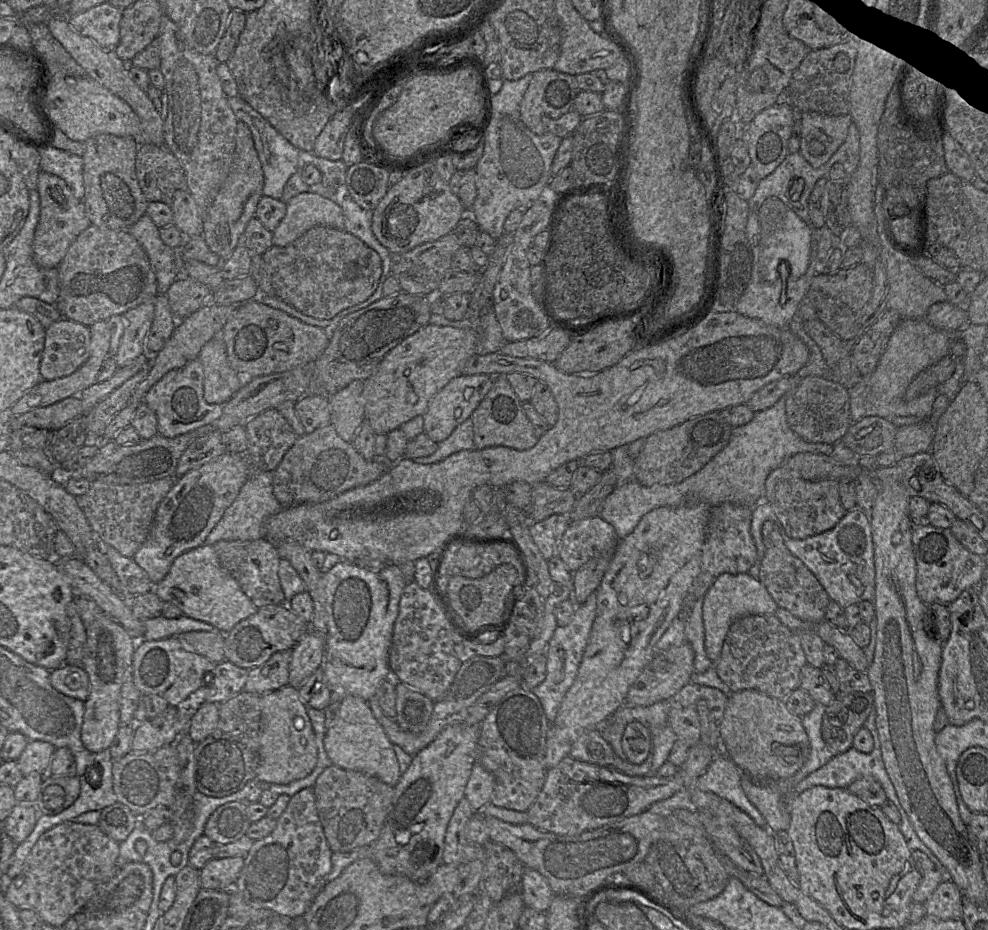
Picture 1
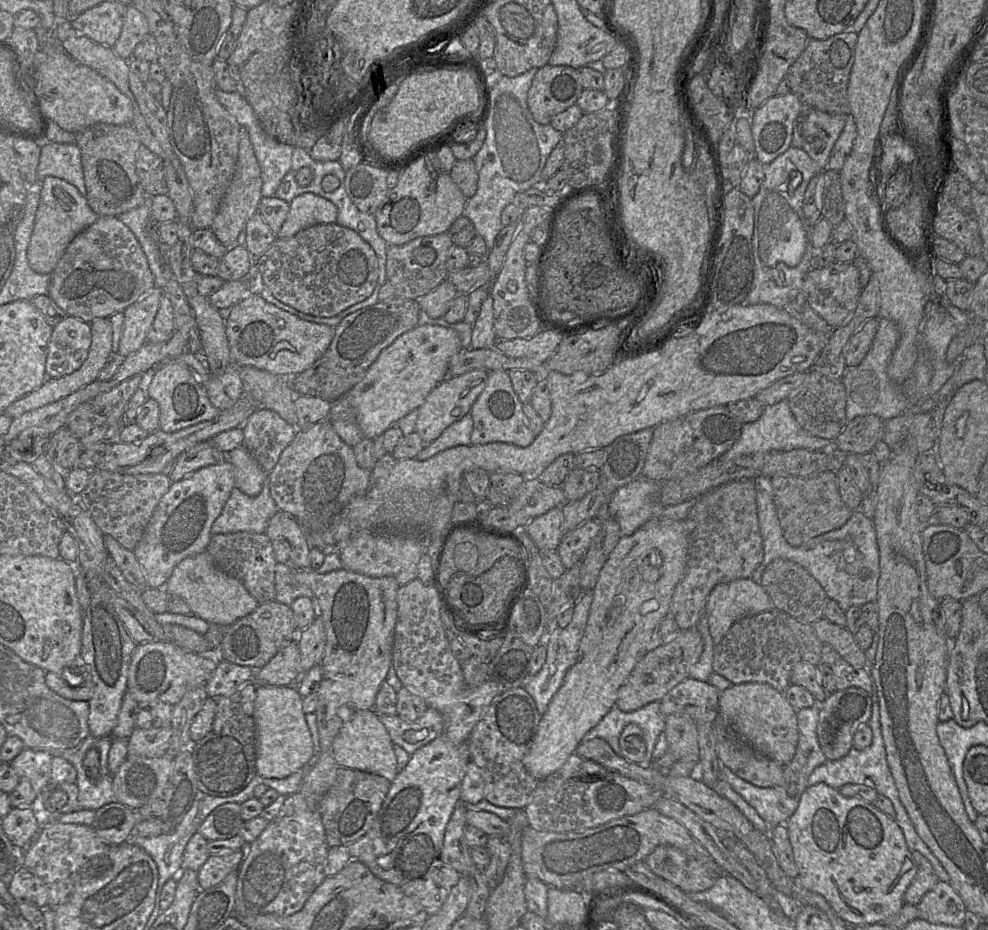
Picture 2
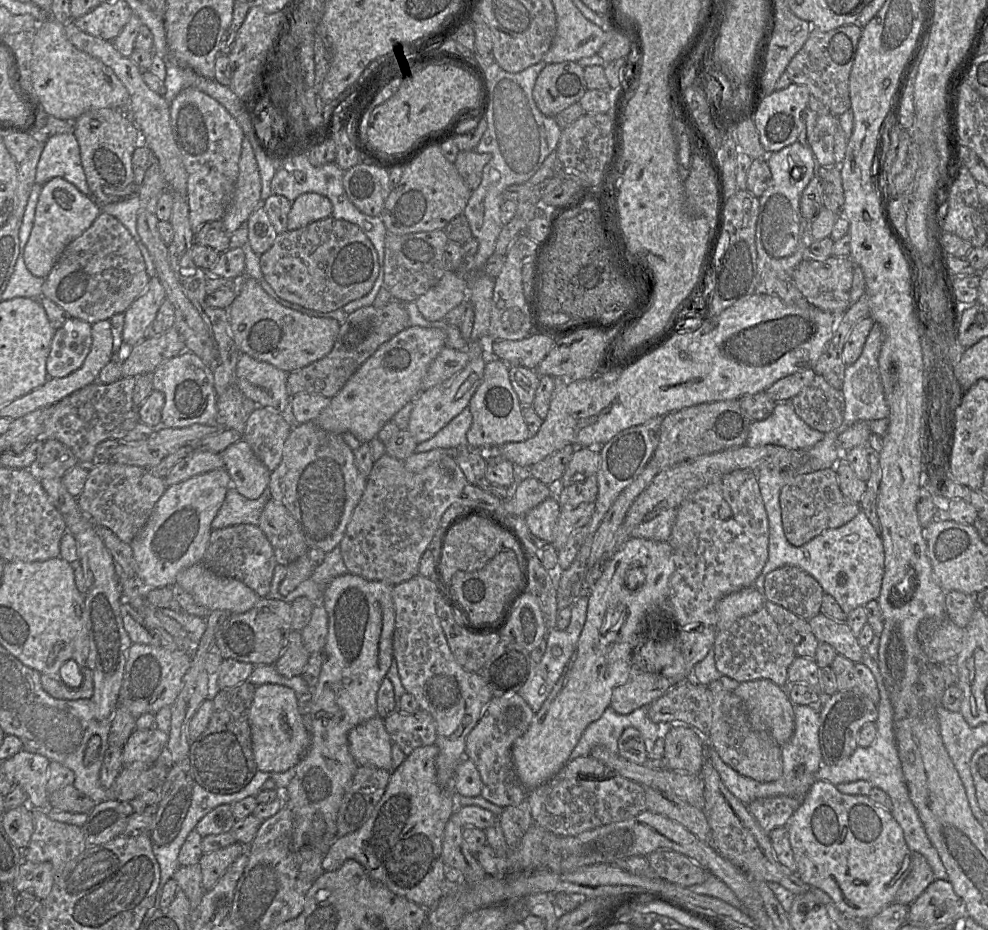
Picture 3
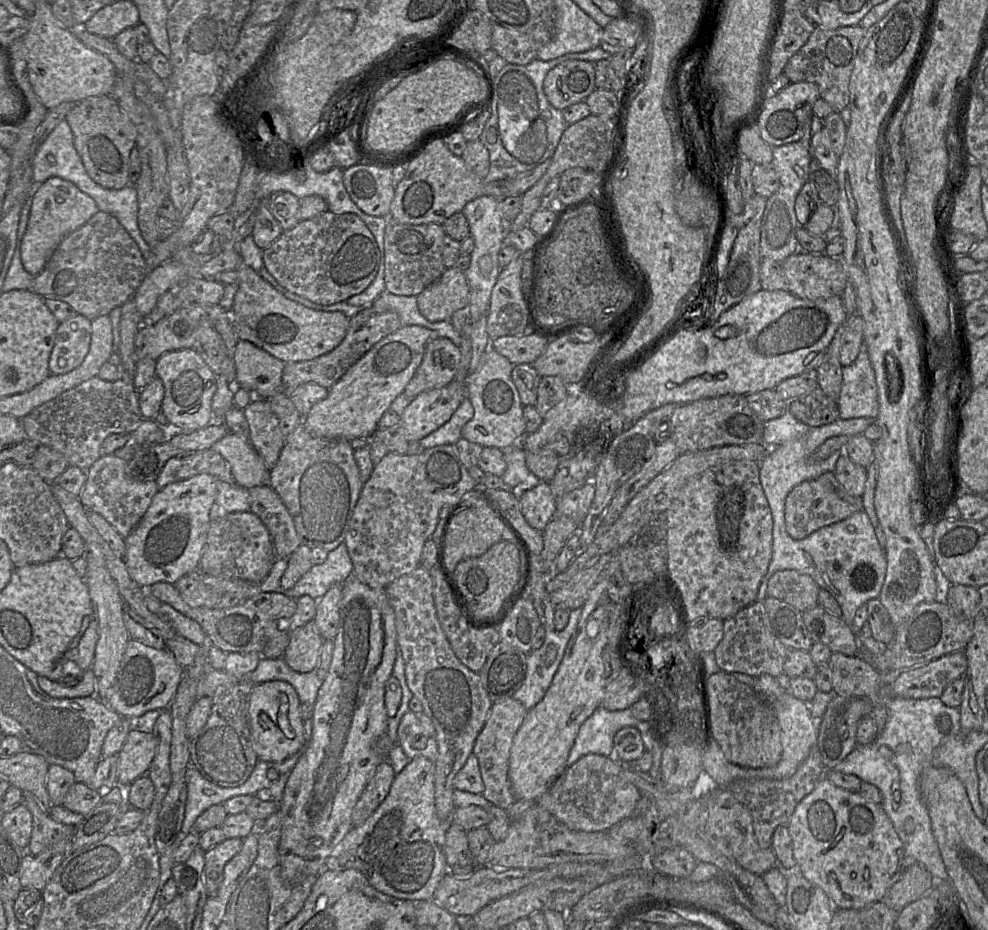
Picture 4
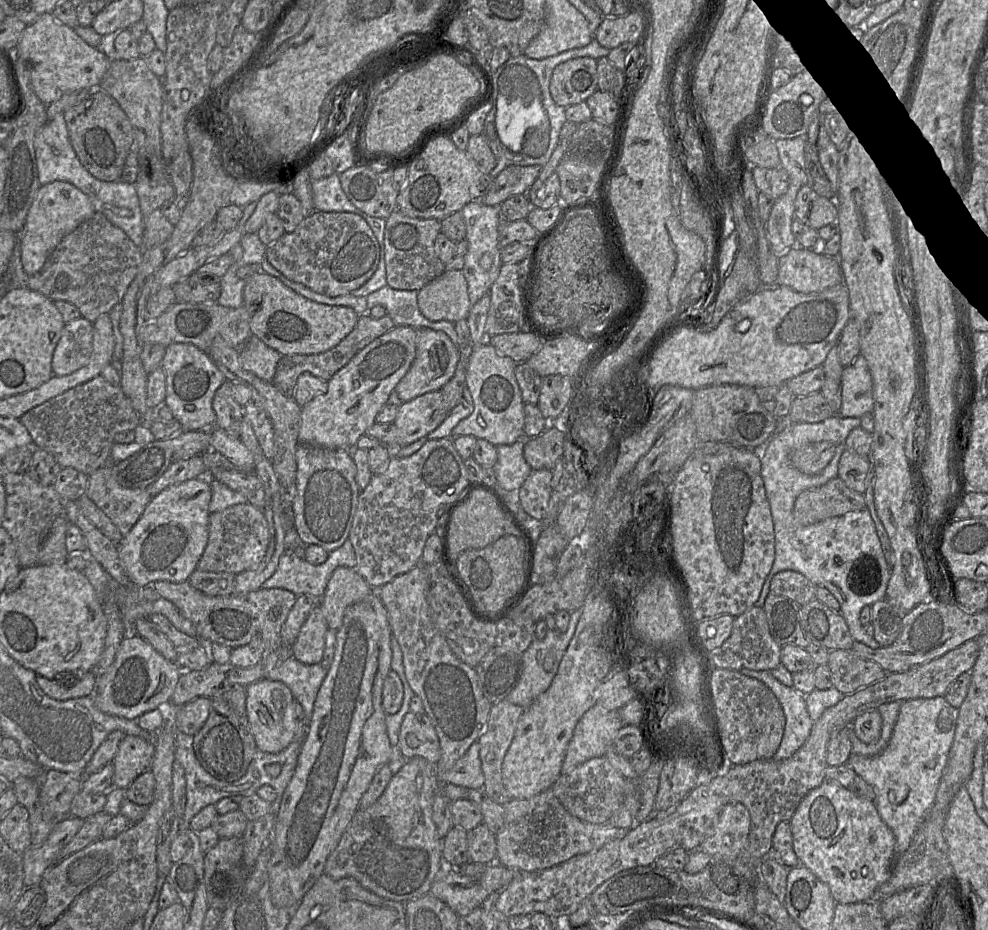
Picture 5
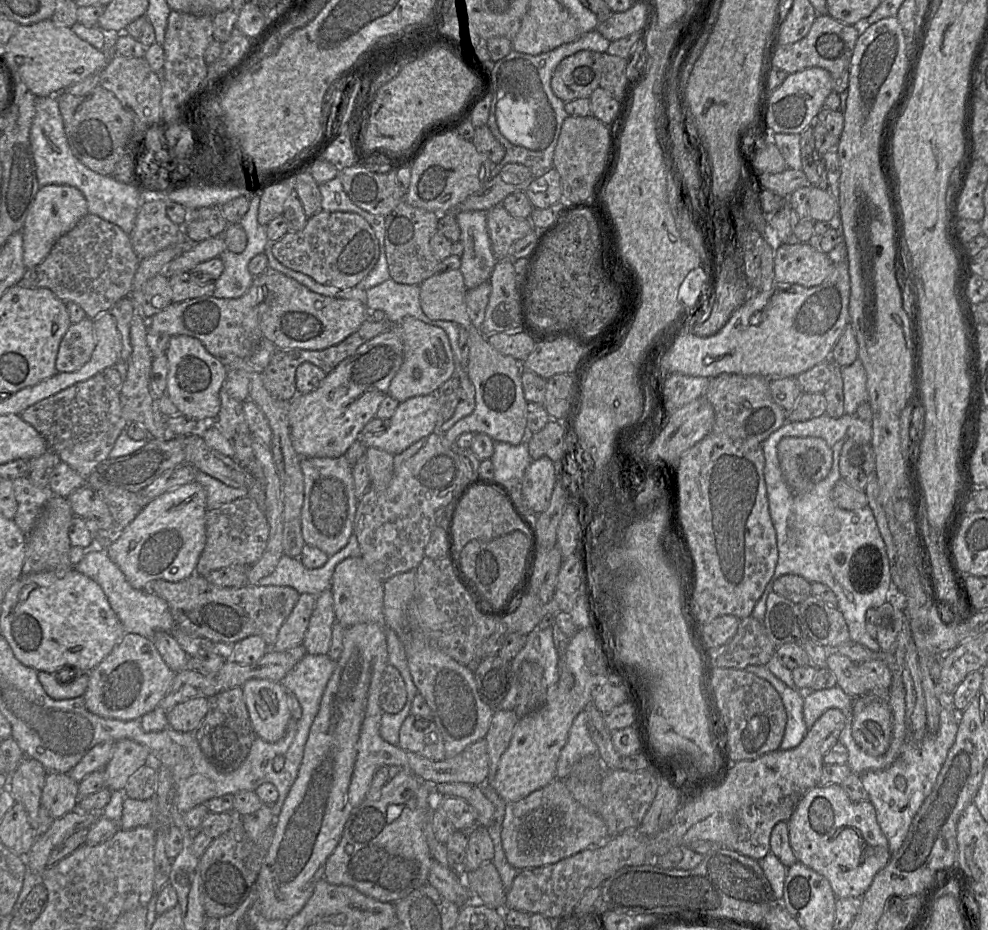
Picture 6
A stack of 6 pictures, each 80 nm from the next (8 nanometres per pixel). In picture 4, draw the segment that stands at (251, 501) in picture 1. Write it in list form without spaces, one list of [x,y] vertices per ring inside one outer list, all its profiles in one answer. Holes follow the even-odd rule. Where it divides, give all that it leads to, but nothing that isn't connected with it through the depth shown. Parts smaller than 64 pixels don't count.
[[[218,480],[217,490],[217,497],[210,509],[210,520],[220,519],[232,512],[251,511],[248,489]]]

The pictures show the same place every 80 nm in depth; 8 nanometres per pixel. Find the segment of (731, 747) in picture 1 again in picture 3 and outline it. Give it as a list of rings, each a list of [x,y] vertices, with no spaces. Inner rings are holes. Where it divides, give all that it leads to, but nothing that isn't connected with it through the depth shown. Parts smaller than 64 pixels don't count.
[[[769,679],[741,684],[733,693],[746,706],[751,727],[766,732],[782,747],[791,739],[794,729],[794,704],[782,687]]]

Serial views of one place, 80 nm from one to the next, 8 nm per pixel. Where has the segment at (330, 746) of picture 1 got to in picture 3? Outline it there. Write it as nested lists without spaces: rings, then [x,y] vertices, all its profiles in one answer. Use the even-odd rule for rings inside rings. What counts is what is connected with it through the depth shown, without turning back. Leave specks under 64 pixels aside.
[[[377,716],[354,727],[348,734],[348,745],[359,766],[374,766],[393,771],[393,742],[382,718]]]

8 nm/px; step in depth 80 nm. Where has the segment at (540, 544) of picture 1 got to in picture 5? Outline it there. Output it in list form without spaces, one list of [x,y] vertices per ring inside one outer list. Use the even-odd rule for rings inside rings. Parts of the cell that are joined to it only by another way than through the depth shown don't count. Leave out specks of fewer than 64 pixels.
[[[533,470],[519,489],[519,499],[524,511],[537,521],[546,516],[552,495],[552,470]]]

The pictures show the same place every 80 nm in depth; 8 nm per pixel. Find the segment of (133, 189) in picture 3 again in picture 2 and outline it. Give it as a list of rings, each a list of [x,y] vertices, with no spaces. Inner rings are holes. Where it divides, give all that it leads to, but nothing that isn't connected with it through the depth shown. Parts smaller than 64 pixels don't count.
[[[94,123],[74,133],[81,153],[85,198],[98,216],[112,216],[128,212],[146,202],[146,193],[136,174],[136,152],[141,145],[139,136],[132,126]]]

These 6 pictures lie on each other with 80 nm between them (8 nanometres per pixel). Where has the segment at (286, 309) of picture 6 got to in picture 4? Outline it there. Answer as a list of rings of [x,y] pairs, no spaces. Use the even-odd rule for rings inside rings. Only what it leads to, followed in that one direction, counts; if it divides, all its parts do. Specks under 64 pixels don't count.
[[[242,265],[236,269],[239,271],[239,285],[233,300],[230,316],[234,322],[239,340],[249,341],[286,363],[312,360],[329,353],[345,338],[350,318],[343,312],[318,311],[308,308],[286,298],[249,266]]]

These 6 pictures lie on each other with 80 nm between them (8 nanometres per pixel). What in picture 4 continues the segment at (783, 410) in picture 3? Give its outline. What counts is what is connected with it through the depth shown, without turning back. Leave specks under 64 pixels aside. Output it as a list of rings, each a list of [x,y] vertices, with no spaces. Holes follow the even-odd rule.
[[[786,410],[780,417],[765,422],[762,442],[769,448],[777,448],[800,438],[809,428],[811,427],[797,420],[789,410]]]

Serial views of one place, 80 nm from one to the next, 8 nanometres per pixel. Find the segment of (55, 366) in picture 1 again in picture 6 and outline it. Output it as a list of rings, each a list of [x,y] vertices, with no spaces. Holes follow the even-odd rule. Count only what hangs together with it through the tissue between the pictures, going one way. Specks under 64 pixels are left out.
[[[86,317],[71,324],[59,345],[57,372],[75,372],[81,369],[90,360],[94,348],[93,320]]]

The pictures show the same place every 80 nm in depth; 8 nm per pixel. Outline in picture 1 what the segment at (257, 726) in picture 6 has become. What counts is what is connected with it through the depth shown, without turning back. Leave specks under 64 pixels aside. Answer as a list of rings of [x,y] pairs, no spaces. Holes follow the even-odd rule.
[[[290,685],[261,695],[261,737],[256,777],[258,780],[271,784],[289,784],[312,772],[317,763],[317,746],[307,708],[299,697],[298,688]]]

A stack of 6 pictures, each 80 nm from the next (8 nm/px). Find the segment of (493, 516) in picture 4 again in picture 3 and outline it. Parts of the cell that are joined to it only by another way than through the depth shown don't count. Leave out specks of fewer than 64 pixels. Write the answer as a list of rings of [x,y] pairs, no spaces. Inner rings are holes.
[[[471,515],[456,523],[448,532],[442,549],[441,571],[451,581],[458,571],[473,572],[482,569],[504,550],[512,550],[521,561],[521,551],[514,538],[498,523],[484,515]]]

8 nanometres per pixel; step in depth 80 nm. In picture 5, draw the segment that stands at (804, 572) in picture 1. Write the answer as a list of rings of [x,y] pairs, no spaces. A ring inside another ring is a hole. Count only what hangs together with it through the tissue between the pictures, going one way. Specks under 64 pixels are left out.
[[[785,570],[771,580],[769,594],[785,597],[804,606],[816,599],[816,586],[802,574]]]

